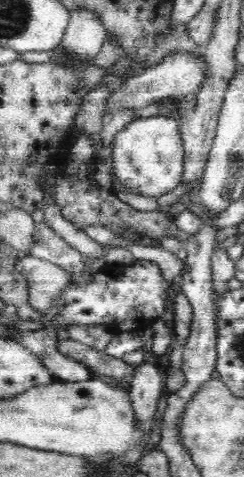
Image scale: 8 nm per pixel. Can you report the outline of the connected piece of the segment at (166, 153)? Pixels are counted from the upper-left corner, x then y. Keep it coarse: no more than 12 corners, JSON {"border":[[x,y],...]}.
{"border":[[171,117],[117,133],[113,175],[145,197],[184,181],[184,141]]}

